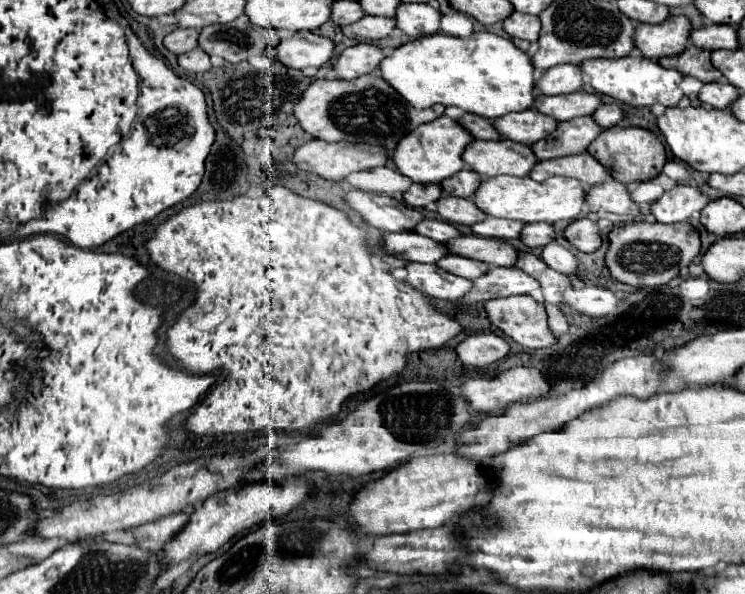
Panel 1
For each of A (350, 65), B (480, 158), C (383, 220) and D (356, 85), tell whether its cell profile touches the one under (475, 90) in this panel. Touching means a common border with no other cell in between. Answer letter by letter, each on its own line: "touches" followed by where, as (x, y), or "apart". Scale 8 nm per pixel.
A: touches (379, 64)
B: apart
C: apart
D: touches (403, 97)

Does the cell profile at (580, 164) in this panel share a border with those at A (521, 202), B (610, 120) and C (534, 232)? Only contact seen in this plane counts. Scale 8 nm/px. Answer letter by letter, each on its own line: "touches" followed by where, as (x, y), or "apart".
A: touches (557, 176)
B: apart
C: apart

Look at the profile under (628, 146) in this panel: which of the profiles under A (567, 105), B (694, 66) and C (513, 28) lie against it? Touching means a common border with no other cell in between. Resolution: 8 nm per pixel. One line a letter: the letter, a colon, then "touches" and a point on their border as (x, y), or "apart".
A: apart
B: apart
C: apart

